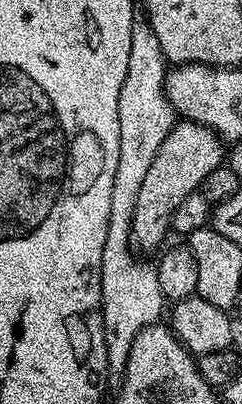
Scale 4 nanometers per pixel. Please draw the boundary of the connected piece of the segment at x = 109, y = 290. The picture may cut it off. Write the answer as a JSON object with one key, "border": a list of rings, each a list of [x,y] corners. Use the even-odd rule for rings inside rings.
{"border":[[[141,20],[141,23],[134,25],[129,32],[129,49],[131,56],[127,60],[127,76],[123,76],[123,84],[119,88],[119,164],[115,168],[115,176],[113,177],[113,187],[111,188],[111,216],[107,224],[107,244],[103,244],[103,260],[101,261],[101,304],[100,311],[103,316],[103,324],[105,325],[105,343],[107,344],[107,360],[110,367],[123,368],[127,364],[127,356],[131,352],[131,344],[135,340],[135,336],[139,336],[139,332],[143,332],[143,328],[154,325],[158,321],[157,318],[161,314],[161,309],[166,309],[167,300],[163,296],[163,288],[159,288],[159,280],[157,279],[157,268],[152,261],[140,262],[136,258],[138,255],[131,249],[131,235],[133,233],[133,209],[135,208],[135,196],[139,196],[139,184],[143,184],[143,176],[147,176],[147,168],[151,168],[151,160],[155,160],[155,152],[159,152],[159,144],[163,144],[163,140],[167,140],[167,136],[171,132],[171,128],[175,125],[175,115],[171,104],[165,95],[165,75],[167,73],[167,63],[165,54],[159,48],[159,40],[155,40],[155,32],[150,28],[148,21]]]}

